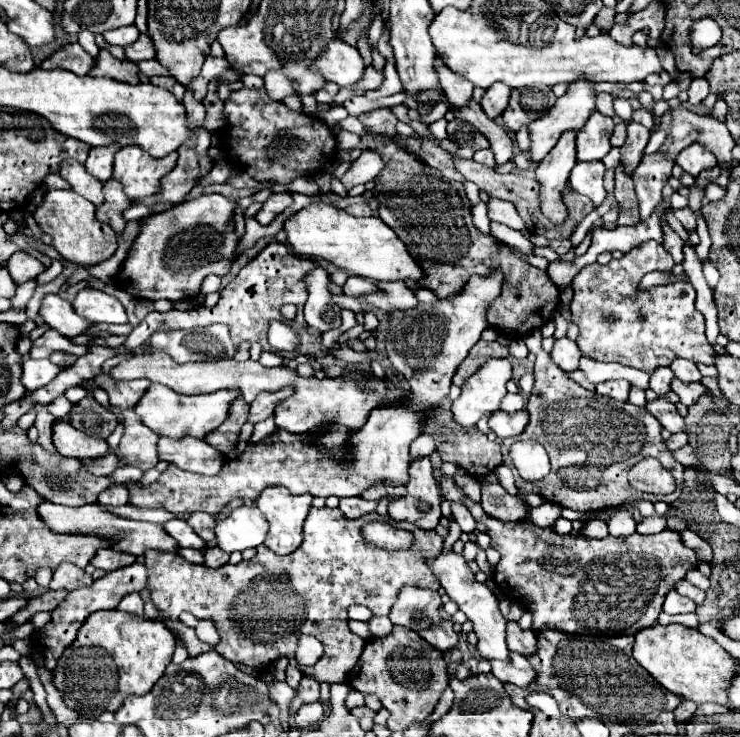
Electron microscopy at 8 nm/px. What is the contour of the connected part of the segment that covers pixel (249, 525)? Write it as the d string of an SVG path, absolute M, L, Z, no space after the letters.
M255 505L235 507L227 517L215 515L215 537L217 547L227 553L259 547L267 535L267 519Z

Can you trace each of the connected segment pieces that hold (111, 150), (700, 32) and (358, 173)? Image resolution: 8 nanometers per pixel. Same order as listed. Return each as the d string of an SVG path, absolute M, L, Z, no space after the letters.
M118 143L103 147L93 147L85 161L85 169L95 175L99 181L107 181L113 171L113 155L121 149Z
M699 19L691 29L691 39L693 39L693 51L705 49L721 39L721 29L713 19Z
M367 149L361 153L361 157L357 161L351 163L349 171L343 175L343 185L345 185L345 189L351 189L353 185L373 181L381 171L383 171L381 155L373 149Z

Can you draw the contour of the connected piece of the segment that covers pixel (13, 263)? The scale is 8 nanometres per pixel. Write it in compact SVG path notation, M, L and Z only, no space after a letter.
M15 251L7 261L7 269L11 273L11 279L17 285L21 285L29 279L35 279L39 273L43 273L45 265L41 261L37 261L35 257L27 255L25 251Z

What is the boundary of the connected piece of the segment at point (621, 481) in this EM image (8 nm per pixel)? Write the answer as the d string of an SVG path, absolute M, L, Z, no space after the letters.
M541 331L525 335L527 349L533 351L537 357L535 387L527 403L529 423L521 435L503 441L503 445L521 439L533 439L541 443L549 453L551 473L545 479L533 483L525 483L517 477L517 497L525 499L527 493L537 493L549 503L571 507L577 511L601 511L637 499L657 503L661 501L659 495L639 493L627 481L627 471L635 463L645 457L655 457L665 469L673 469L673 477L677 481L673 501L677 501L681 495L685 467L675 461L675 457L671 457L671 451L667 449L665 439L661 437L661 423L645 407L637 407L629 401L601 397L571 381L567 373L553 363L551 355L543 351L541 339Z

